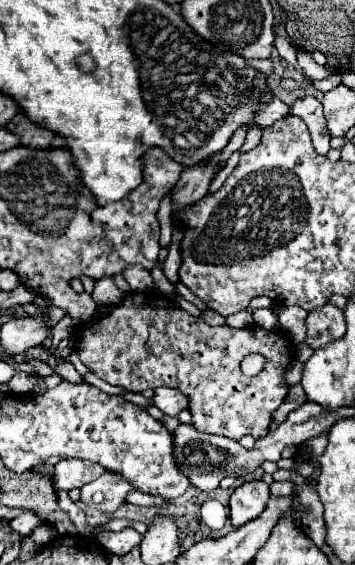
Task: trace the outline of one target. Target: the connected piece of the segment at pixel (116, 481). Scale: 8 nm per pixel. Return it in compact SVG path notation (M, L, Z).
M106 471L98 479L82 487L80 501L92 509L114 515L126 503L126 497L130 491L134 491L132 483L126 483L122 475L114 475Z

